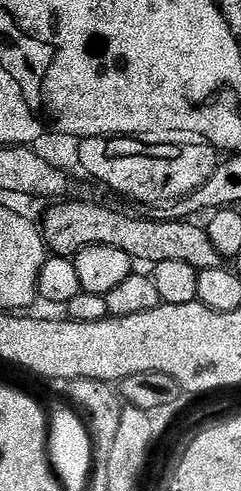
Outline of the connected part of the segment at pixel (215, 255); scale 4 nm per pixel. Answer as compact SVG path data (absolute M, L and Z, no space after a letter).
M72 199L67 201L56 201L47 208L47 212L42 219L42 234L47 250L56 257L74 257L82 249L87 247L113 247L122 249L133 261L140 259L147 265L155 265L162 261L186 261L186 265L196 268L197 271L214 269L221 266L222 258L214 245L211 244L210 237L207 236L203 226L195 227L195 222L181 221L179 219L135 219L132 215L127 215L124 211L115 211L112 207L103 207L100 203L87 203L84 199Z

